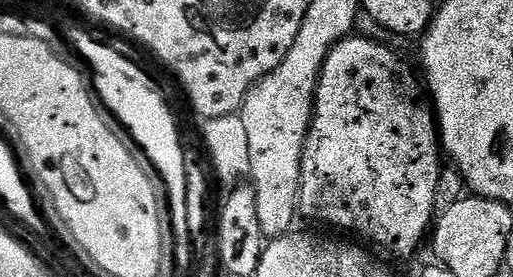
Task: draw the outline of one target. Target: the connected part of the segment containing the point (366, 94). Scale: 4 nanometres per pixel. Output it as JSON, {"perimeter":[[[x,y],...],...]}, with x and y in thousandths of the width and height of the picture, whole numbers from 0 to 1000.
{"perimeter":[[[686,123],[673,144],[661,144],[641,181],[622,271],[622,303],[614,314],[614,408],[606,419],[606,451],[598,473],[598,509],[591,531],[587,570],[587,657],[583,661],[583,765],[606,794],[624,794],[630,809],[647,809],[653,823],[671,823],[676,838],[694,838],[778,924],[793,924],[817,895],[825,863],[834,863],[836,827],[850,776],[848,704],[856,693],[856,563],[860,578],[860,523],[856,513],[856,451],[848,430],[842,379],[828,357],[828,318],[819,278],[768,188],[715,130]]]}

